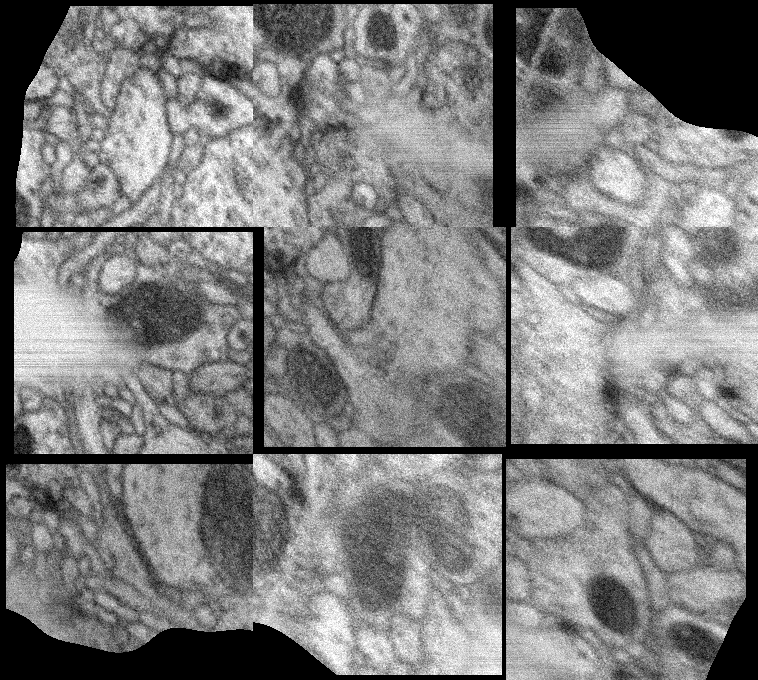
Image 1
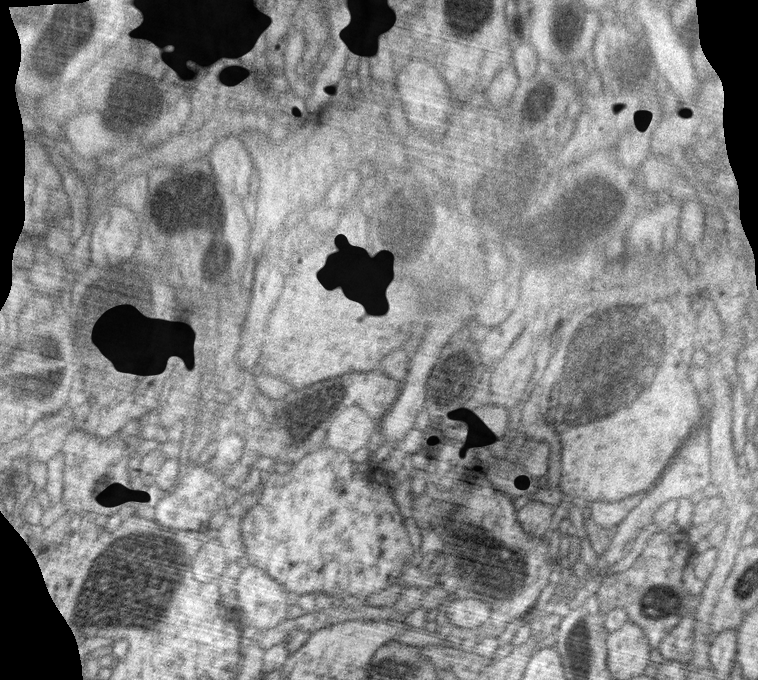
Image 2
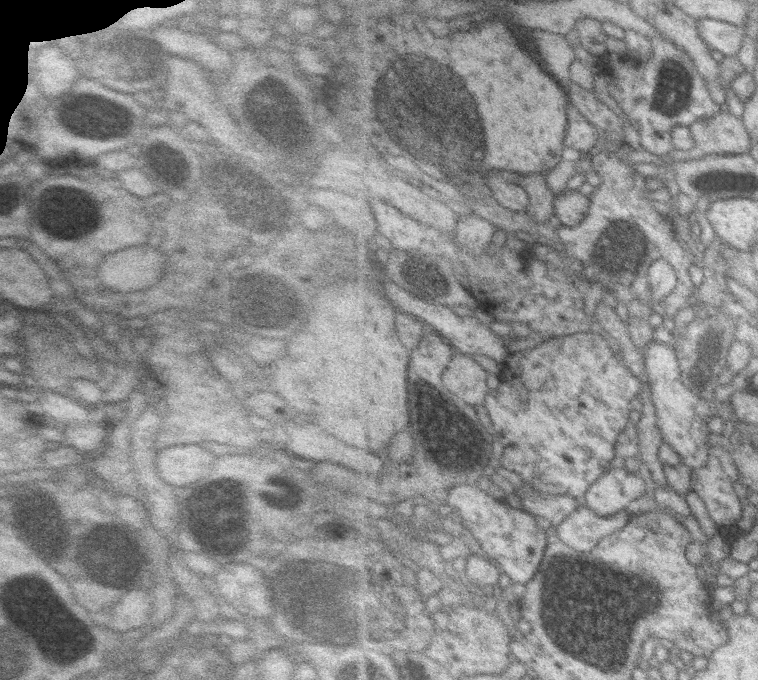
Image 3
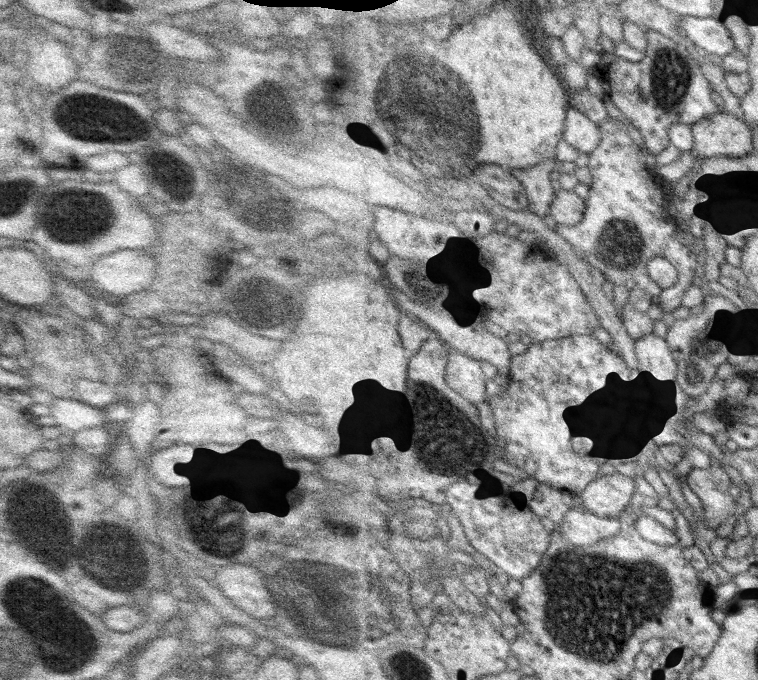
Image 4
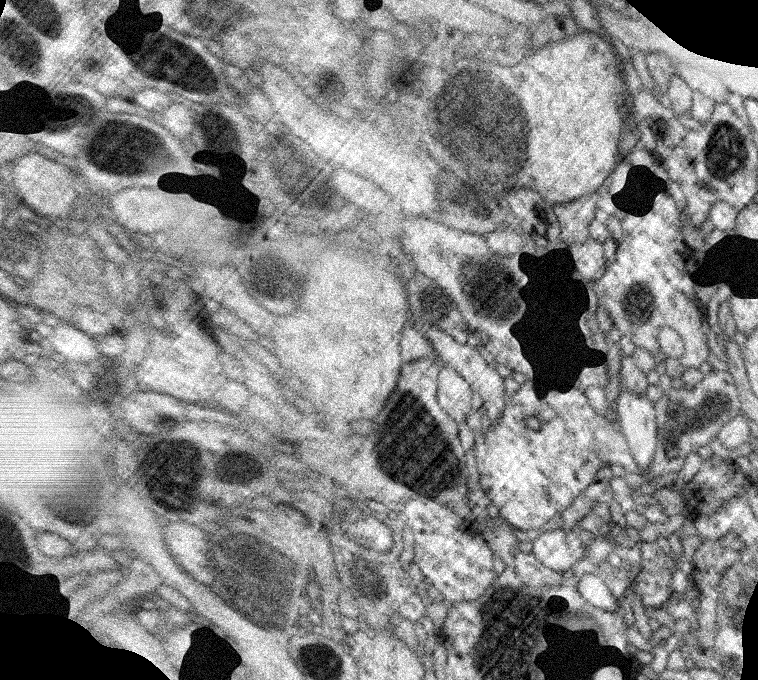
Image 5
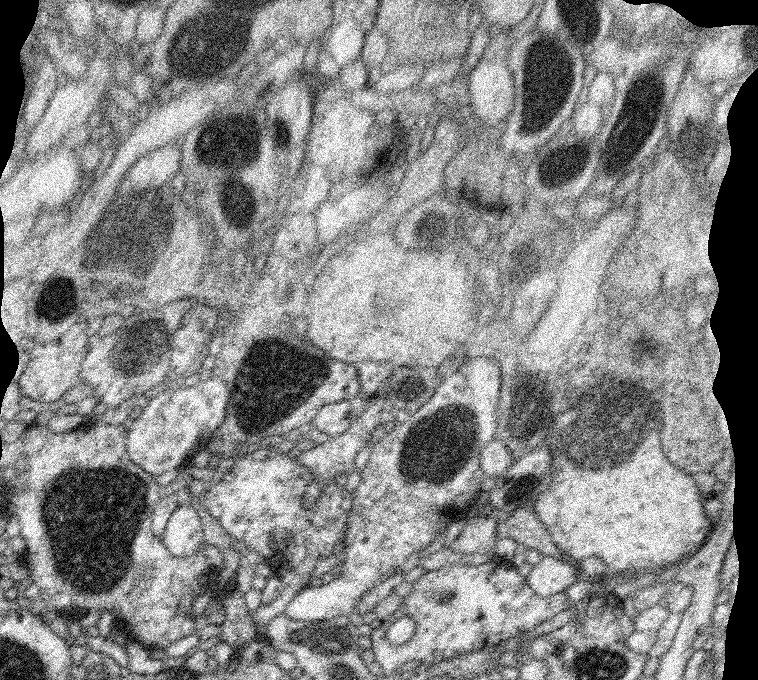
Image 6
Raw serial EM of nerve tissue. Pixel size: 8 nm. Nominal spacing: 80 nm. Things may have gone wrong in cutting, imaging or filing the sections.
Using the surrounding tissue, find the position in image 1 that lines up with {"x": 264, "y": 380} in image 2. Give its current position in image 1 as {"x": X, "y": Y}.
{"x": 392, "y": 225}

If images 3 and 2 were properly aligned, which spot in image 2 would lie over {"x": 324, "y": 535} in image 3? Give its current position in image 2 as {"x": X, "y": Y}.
{"x": 179, "y": 310}

